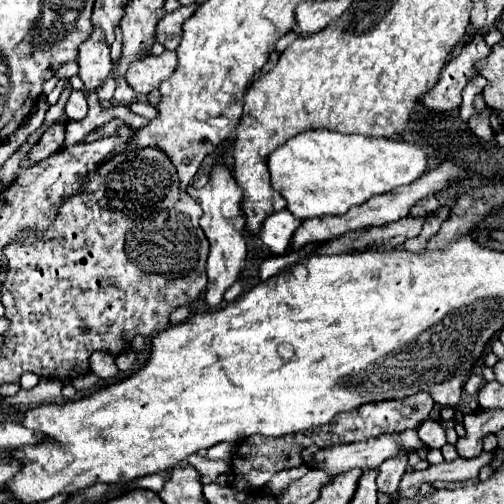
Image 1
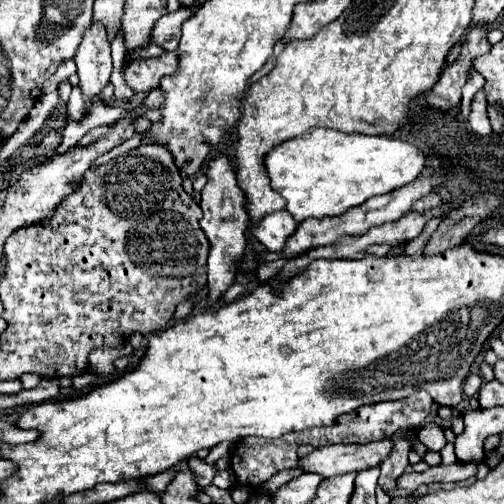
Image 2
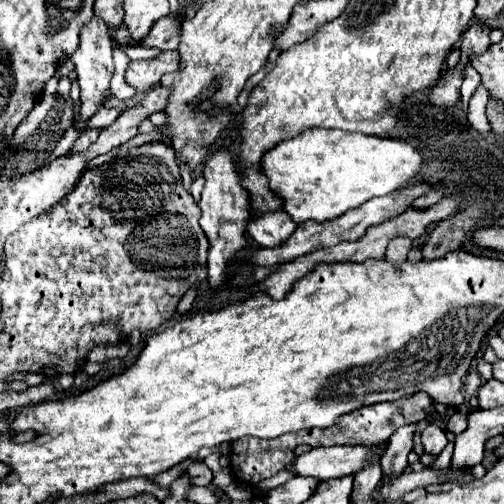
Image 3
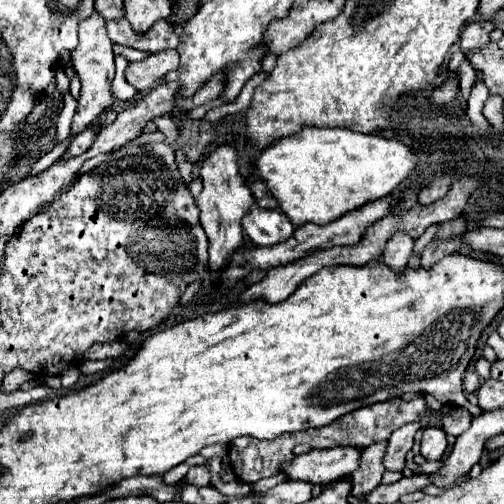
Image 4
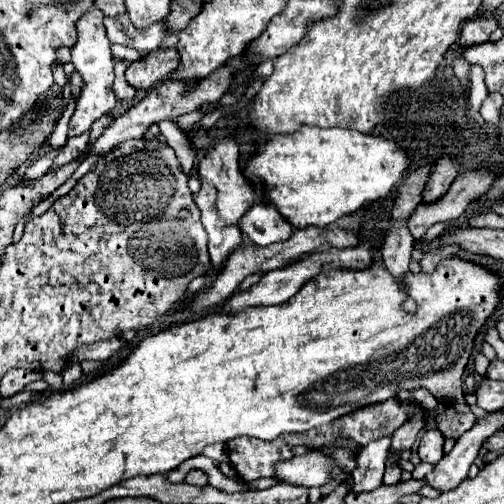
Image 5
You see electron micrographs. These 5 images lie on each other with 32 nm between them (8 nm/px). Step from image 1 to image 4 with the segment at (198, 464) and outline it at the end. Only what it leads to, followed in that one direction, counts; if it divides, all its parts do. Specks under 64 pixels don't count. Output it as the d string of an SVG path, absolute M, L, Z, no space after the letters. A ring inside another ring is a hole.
M194 466L186 474L186 482L194 486L208 486L210 484L210 472L204 466Z

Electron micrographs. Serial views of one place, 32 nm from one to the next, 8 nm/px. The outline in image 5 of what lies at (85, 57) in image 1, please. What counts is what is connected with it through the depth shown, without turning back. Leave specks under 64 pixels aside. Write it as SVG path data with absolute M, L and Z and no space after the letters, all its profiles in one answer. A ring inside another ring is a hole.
M92 6L88 12L84 12L84 16L80 16L80 20L76 22L76 44L72 48L72 62L74 68L82 74L84 78L84 90L76 102L76 110L68 122L68 136L78 136L84 134L92 128L92 124L114 110L116 106L116 96L112 92L112 82L114 82L114 62L112 62L112 54L110 54L110 42L106 38L104 32L104 24L102 24L104 14Z

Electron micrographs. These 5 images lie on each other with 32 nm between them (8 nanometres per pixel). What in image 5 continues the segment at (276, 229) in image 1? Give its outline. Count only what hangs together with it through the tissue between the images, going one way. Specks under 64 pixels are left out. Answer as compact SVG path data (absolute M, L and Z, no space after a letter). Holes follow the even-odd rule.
M254 204L246 216L240 218L240 232L258 246L284 242L292 236L292 226L272 206Z

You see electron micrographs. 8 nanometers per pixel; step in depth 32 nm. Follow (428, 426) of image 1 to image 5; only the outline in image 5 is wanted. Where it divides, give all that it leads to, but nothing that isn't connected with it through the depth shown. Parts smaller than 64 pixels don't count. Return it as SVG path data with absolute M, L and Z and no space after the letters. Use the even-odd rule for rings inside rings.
M436 428L434 430L426 430L422 434L422 442L418 446L420 460L428 462L428 464L436 464L444 456L442 446L444 446L444 436L440 432L436 432Z

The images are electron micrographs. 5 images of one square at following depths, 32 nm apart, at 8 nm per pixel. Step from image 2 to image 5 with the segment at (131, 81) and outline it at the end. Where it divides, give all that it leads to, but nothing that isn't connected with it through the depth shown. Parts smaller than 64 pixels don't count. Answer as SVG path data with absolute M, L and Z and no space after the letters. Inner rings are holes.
M158 48L126 68L126 80L136 90L150 90L156 82L178 68L180 56L176 48Z

